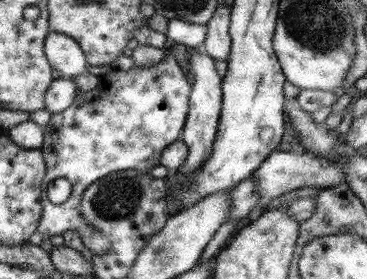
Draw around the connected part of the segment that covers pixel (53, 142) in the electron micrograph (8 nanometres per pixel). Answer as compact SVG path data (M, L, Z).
M167 55L163 58L163 62L161 64L157 64L155 68L137 68L133 67L133 69L123 72L118 69L108 68L108 70L100 72L101 74L101 83L92 91L87 91L87 93L81 93L81 89L79 89L77 96L75 96L75 102L71 107L68 107L65 111L59 114L51 115L51 119L49 123L43 125L43 133L44 133L44 142L40 147L44 152L44 160L47 162L47 182L51 183L57 177L63 177L70 181L73 186L73 191L71 196L65 203L61 203L61 205L53 205L51 201L49 201L48 197L44 196L44 216L41 217L40 228L38 229L39 233L43 233L44 240L48 239L48 237L53 237L54 235L74 235L79 237L84 245L86 246L85 253L89 255L91 258L96 259L106 259L110 257L110 248L112 247L112 241L104 236L98 228L94 228L87 220L86 217L82 214L82 206L81 201L83 201L83 196L85 191L95 183L96 180L100 180L109 174L115 172L123 172L125 170L141 170L142 172L149 173L154 167L161 165L161 160L163 158L163 153L168 145L176 143L180 140L180 137L183 136L184 126L187 124L188 120L188 109L191 105L191 83L187 85L187 77L185 77L184 71L181 69L181 66L176 61L175 58Z

